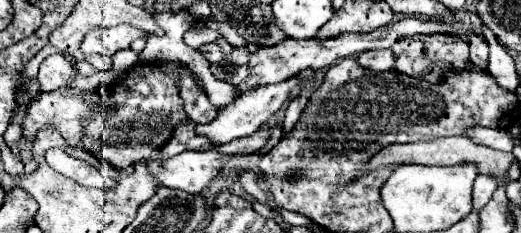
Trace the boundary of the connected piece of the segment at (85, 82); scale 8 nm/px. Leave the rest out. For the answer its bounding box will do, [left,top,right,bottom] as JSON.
[38,53,124,91]

